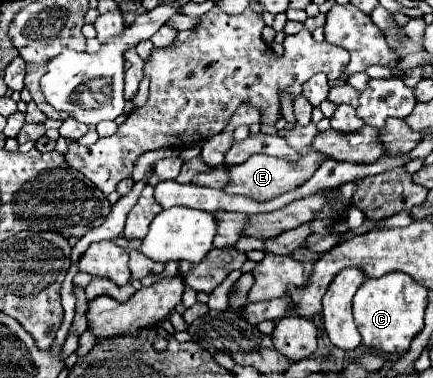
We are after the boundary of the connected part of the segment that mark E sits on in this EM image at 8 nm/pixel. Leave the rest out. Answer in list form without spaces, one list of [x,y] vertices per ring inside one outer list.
[[[311,146],[307,148],[307,154],[299,160],[299,164],[291,164],[291,162],[287,162],[283,158],[255,154],[243,164],[227,166],[229,168],[229,182],[227,182],[227,186],[223,190],[229,192],[229,194],[241,194],[241,196],[253,198],[257,202],[265,202],[265,200],[281,196],[281,194],[285,194],[289,190],[295,190],[297,186],[307,182],[309,176],[321,166],[323,160],[325,160],[325,156],[321,152],[315,152]]]

